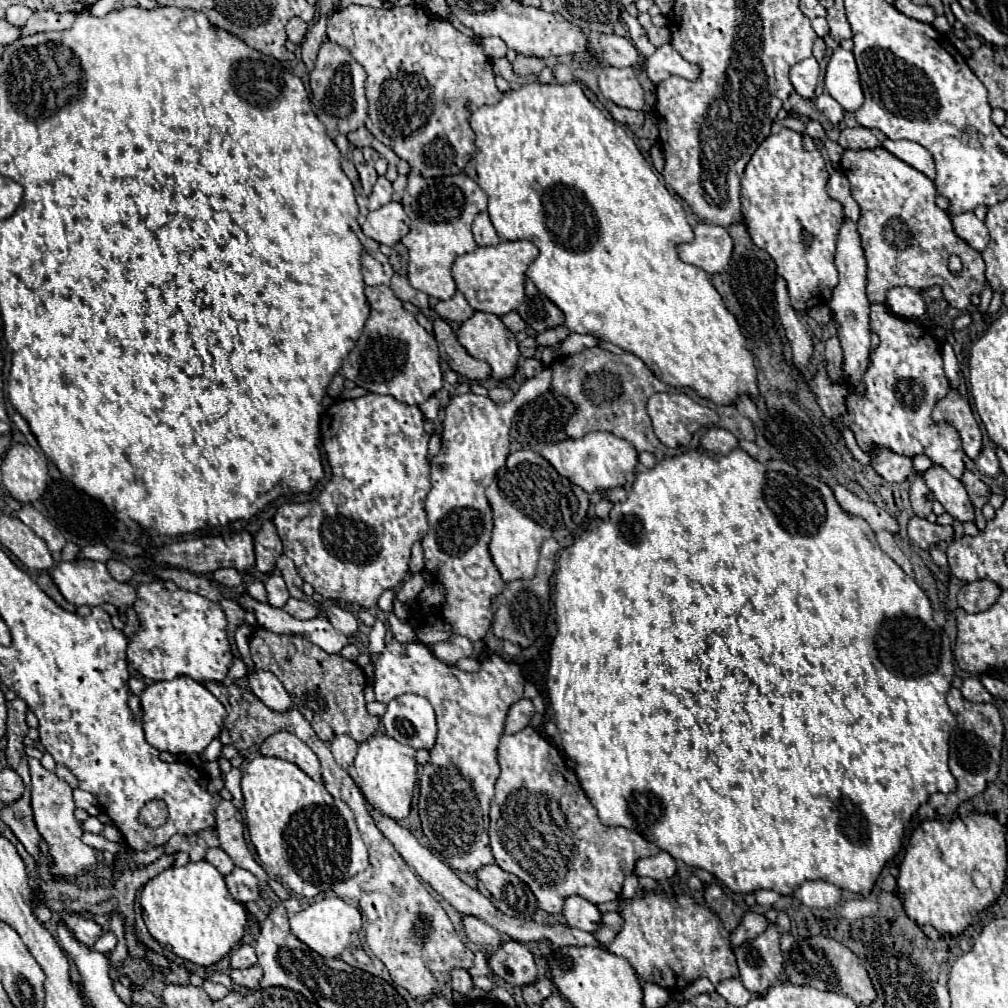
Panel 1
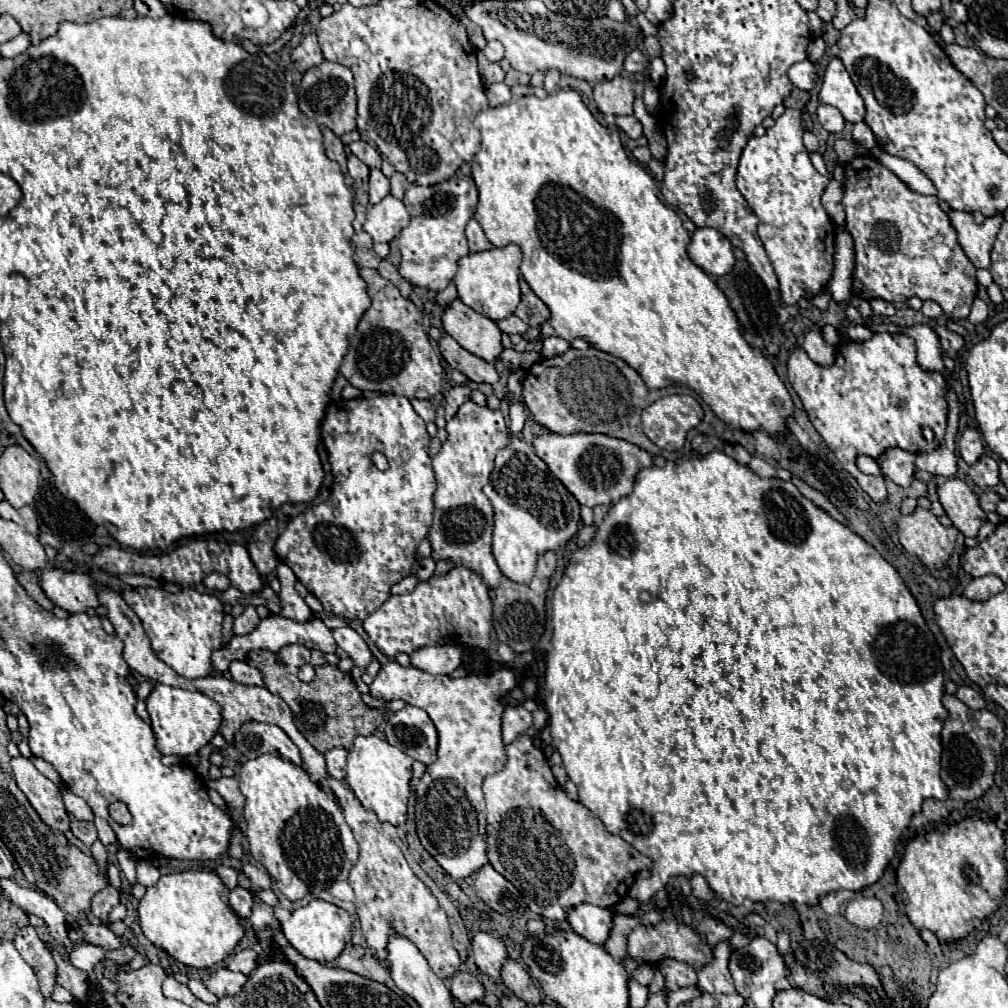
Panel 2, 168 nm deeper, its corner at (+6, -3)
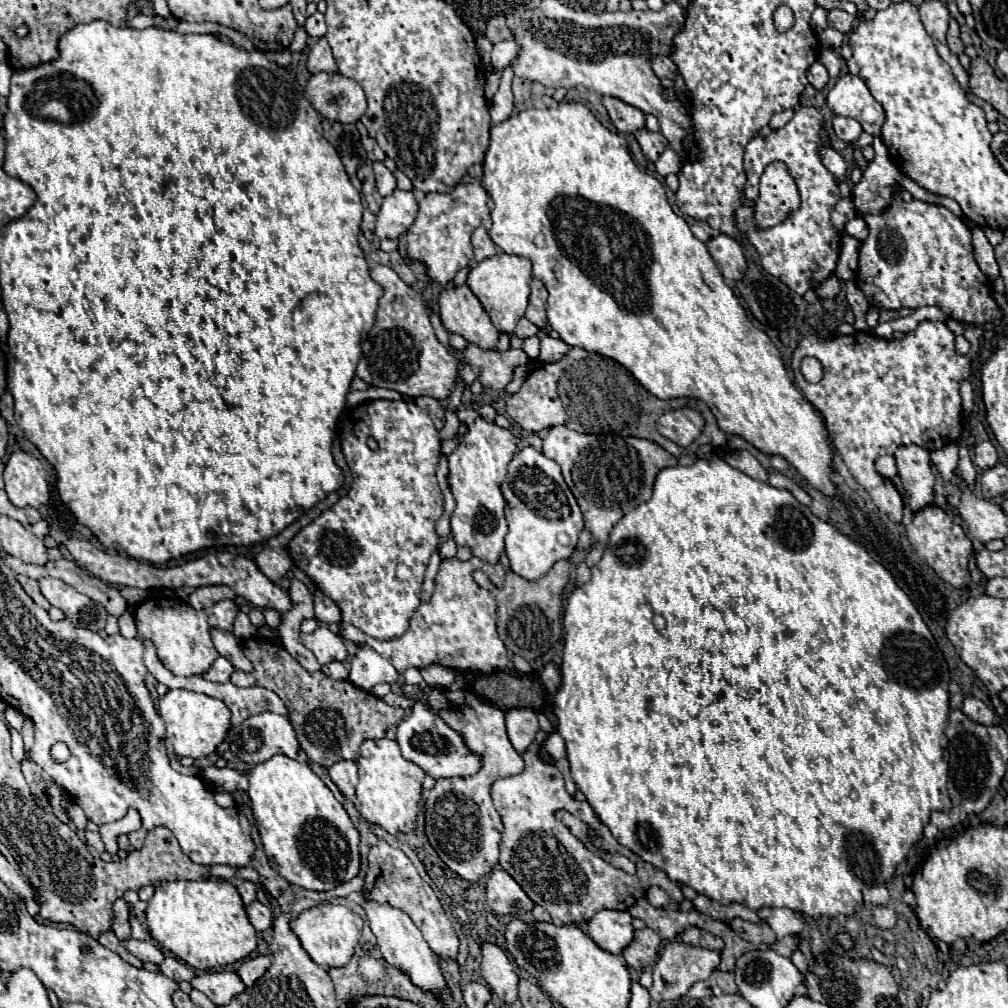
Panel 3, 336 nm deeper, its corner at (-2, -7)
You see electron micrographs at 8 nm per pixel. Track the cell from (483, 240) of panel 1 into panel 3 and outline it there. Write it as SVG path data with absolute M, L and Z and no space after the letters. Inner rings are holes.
M478 227L472 233L472 245L474 245L474 259L476 261L482 261L486 257L496 255L496 245L492 243L492 239L488 237L488 233L486 233L484 227Z

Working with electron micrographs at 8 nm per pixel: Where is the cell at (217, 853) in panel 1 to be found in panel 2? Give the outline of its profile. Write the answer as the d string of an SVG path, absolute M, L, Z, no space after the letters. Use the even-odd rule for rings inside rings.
M218 867L216 873L218 873L218 877L224 881L224 885L228 889L236 889L236 885L238 885L238 871L236 869L232 869L232 867Z

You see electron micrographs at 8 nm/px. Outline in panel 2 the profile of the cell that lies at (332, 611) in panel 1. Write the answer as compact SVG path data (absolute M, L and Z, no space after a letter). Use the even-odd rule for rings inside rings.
M340 627L340 629L334 629L334 639L338 643L340 649L346 651L346 655L352 659L352 669L350 669L350 675L354 677L354 685L360 693L368 693L368 685L360 679L364 673L366 673L366 667L370 665L372 661L372 653L366 645L366 641L352 629L352 627Z

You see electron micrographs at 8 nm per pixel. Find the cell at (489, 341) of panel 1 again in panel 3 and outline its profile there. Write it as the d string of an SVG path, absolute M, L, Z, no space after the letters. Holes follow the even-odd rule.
M468 285L448 287L440 295L440 319L450 333L462 335L480 349L494 349L500 339L500 331L492 325Z

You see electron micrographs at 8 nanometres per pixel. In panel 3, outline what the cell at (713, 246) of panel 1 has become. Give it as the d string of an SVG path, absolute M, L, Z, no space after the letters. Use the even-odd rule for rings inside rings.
M720 233L720 235L712 237L706 243L706 247L726 279L730 279L730 281L742 279L742 275L746 273L746 259L744 259L742 245L736 239Z

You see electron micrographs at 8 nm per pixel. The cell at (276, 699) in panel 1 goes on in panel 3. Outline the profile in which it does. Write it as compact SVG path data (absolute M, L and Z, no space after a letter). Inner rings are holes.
M212 629L212 641L214 641L216 651L222 657L226 657L236 669L240 669L244 673L250 673L254 669L252 663L242 653L242 647L240 647L238 639L232 633L220 633L220 629Z

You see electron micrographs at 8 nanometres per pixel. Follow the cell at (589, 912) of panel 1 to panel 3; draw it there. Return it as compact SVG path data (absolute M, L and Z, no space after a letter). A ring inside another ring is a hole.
M598 911L588 921L590 939L604 951L620 955L628 941L632 941L632 915L628 911Z

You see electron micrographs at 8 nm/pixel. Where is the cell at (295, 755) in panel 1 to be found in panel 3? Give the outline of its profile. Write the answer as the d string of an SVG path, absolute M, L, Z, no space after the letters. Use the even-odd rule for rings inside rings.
M270 711L244 719L238 727L232 727L228 731L228 739L230 739L230 751L234 755L238 755L248 765L264 763L272 755L278 755L278 751L288 755L290 759L296 759L296 755L300 751L300 743L296 739L296 733L294 733L288 717L282 717L282 715L276 715L276 713L270 713Z

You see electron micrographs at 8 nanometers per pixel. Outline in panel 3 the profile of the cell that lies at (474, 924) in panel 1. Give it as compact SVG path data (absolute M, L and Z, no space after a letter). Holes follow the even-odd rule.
M484 943L482 945L482 977L492 987L492 993L500 997L504 1003L512 1003L518 999L518 973L508 953L498 945Z

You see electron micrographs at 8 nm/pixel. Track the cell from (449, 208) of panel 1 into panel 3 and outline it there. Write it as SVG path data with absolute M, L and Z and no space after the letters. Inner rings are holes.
M474 181L474 183L458 183L450 193L426 193L418 195L418 217L406 233L408 241L408 259L410 261L422 261L426 265L426 271L432 279L436 279L442 287L448 287L454 275L472 265L474 253L470 235L476 227L482 225L490 217L488 211L488 193L486 189Z

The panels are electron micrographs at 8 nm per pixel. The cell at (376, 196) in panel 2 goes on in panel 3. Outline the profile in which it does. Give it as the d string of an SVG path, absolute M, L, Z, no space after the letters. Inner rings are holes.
M374 163L374 173L376 173L376 187L382 197L388 197L396 189L396 179L392 171L386 169L384 163Z

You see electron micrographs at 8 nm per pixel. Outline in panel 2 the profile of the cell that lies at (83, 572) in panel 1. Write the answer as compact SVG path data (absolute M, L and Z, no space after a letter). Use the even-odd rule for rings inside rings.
M44 569L38 579L46 597L72 615L96 609L100 605L96 581L88 573L78 573L72 569Z

